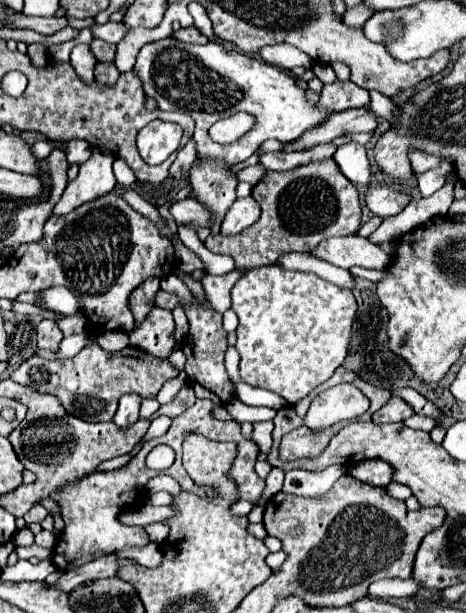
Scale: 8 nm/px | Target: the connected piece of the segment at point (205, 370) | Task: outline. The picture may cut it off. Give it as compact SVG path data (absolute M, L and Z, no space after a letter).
M159 290L159 294L155 294L155 306L157 308L167 308L173 310L177 304L183 306L187 320L189 320L189 334L183 342L183 352L187 354L187 362L185 362L185 374L189 378L191 388L195 390L197 398L201 400L211 400L215 404L227 404L229 400L235 398L235 384L229 380L227 370L225 370L225 348L227 348L227 332L223 328L221 322L221 314L215 312L209 304L209 300L205 300L203 304L197 302L197 298L193 296L193 304L185 306L185 302L179 302L177 294Z

